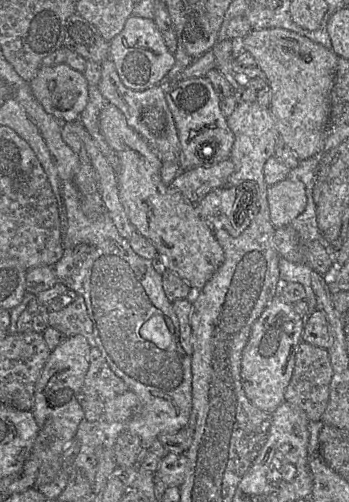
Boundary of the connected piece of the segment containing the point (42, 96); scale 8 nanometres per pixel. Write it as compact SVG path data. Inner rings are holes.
M65 62L55 66L41 65L29 85L34 97L43 109L60 123L77 120L88 102L89 84L84 74L71 68Z

